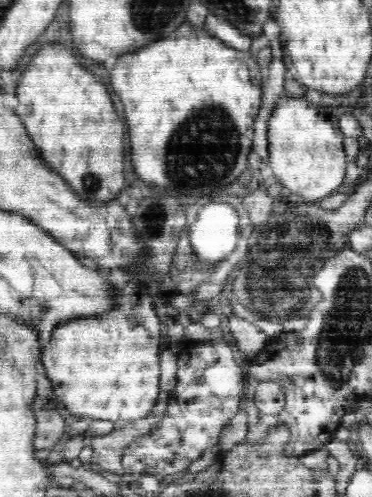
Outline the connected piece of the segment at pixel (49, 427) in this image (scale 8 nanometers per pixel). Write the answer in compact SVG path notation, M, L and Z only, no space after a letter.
M43 409L35 411L36 436L34 439L34 448L38 450L53 450L56 443L63 437L65 432L64 419L60 413L52 409Z

